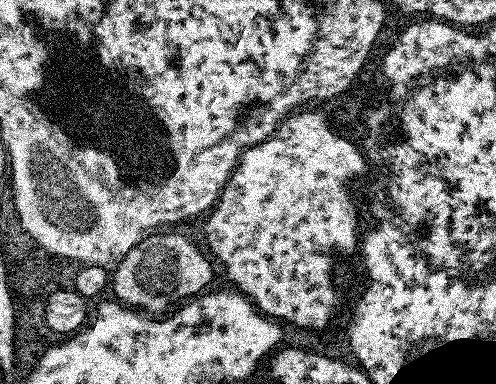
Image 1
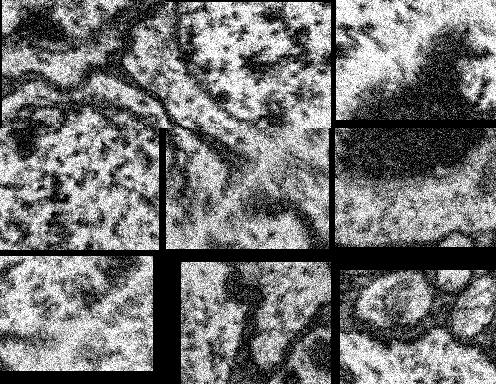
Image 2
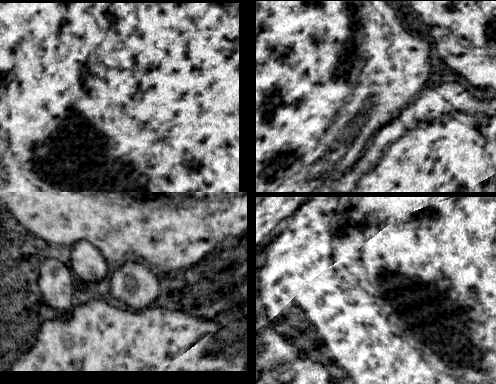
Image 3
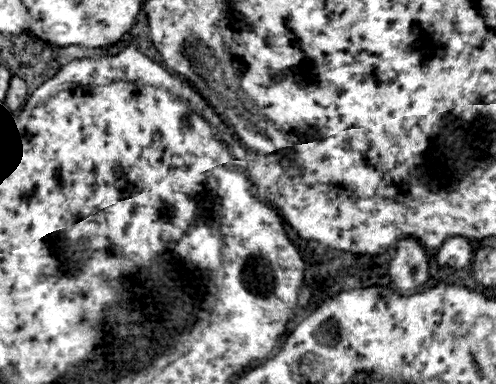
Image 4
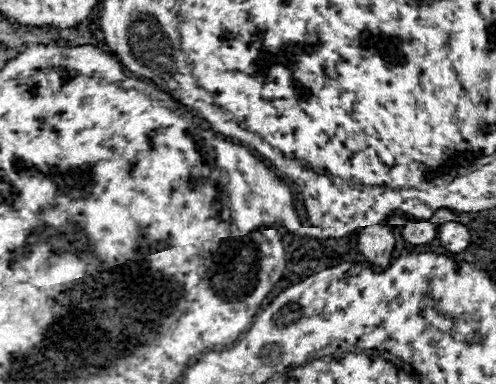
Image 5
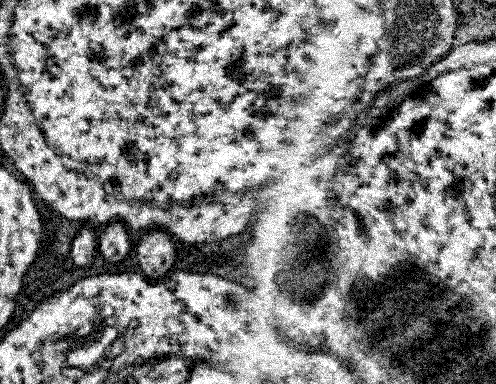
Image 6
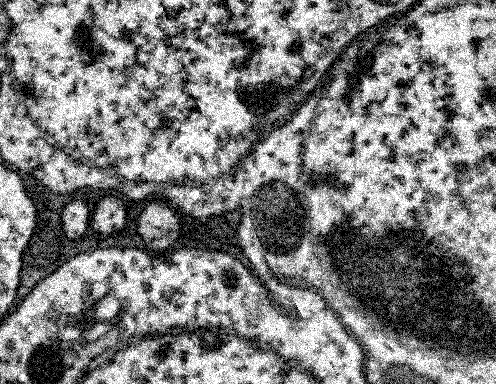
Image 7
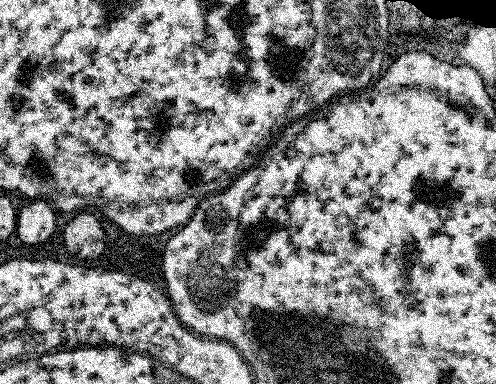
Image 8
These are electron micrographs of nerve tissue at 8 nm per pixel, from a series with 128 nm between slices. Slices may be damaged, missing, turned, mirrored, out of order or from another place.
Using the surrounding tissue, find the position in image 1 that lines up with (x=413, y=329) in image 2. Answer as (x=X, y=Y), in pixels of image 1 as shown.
(x=133, y=283)

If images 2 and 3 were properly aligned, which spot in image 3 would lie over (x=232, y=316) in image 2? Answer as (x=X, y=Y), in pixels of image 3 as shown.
(x=337, y=310)

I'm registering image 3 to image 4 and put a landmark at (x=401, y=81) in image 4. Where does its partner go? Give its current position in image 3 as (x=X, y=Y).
(x=168, y=110)

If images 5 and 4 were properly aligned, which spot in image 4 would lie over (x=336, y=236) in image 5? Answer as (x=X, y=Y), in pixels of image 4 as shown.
(x=362, y=245)

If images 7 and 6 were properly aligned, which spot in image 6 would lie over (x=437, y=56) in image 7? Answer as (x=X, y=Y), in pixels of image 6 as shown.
(x=457, y=102)

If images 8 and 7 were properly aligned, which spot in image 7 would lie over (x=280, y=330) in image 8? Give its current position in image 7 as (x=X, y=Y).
(x=352, y=252)

